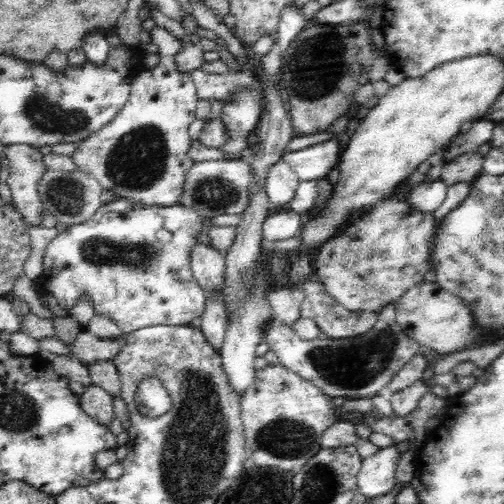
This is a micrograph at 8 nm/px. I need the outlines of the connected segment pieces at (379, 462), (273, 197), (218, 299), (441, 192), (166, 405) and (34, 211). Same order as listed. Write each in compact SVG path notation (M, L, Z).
M394 444L392 447L378 449L372 456L363 459L357 474L357 485L367 499L388 494L396 485L394 475L400 455Z
M283 158L272 164L272 168L268 168L268 178L266 178L266 192L271 204L284 207L296 194L300 182L296 172L293 172Z
M222 290L206 294L206 304L201 318L201 331L203 335L217 352L221 352L222 346L224 346L226 324L228 324Z
M441 179L434 182L422 182L418 184L418 188L414 186L408 192L405 200L411 206L411 210L433 214L434 210L444 202L448 188Z
M156 377L146 378L138 384L134 401L138 413L151 419L162 416L172 408L172 397Z
M28 144L6 145L4 151L10 161L7 183L14 206L27 226L42 226L42 218L48 212L40 199L38 184L48 170L44 163L45 155Z

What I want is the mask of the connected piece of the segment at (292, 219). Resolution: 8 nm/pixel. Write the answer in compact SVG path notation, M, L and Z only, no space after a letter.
M287 209L271 213L262 226L264 241L274 244L277 241L300 237L304 221L305 217Z

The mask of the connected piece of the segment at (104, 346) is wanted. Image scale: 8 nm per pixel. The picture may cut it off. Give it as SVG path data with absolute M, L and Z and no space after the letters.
M82 329L77 338L68 344L74 356L88 363L92 360L114 360L120 348L124 346L126 334L122 333L117 339L100 338Z

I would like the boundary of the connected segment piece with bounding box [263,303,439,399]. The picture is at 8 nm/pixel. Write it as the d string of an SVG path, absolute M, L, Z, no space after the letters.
M386 303L379 312L378 322L366 334L354 338L302 340L290 325L276 318L270 319L263 331L269 350L276 354L279 362L302 379L312 381L330 398L371 398L385 394L390 379L412 360L412 356L428 356L432 362L436 362L433 357L439 356L404 334L396 322L395 303Z

